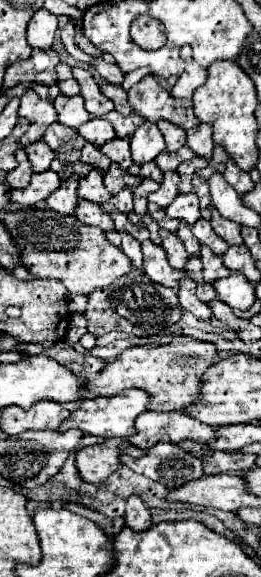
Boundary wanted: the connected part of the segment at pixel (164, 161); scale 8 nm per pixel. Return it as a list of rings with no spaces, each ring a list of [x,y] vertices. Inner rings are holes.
[[[184,146],[180,148],[180,152],[162,152],[154,162],[158,164],[162,172],[168,172],[168,170],[176,170],[182,162],[192,160],[192,158],[194,158],[194,152],[188,146]]]

